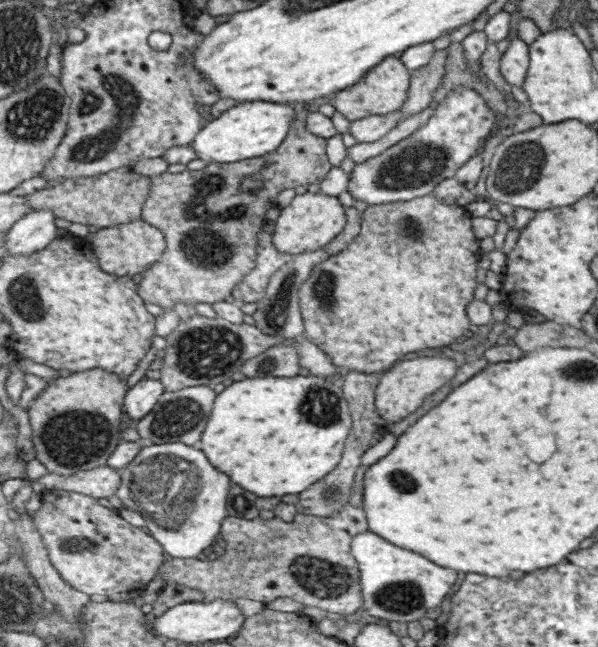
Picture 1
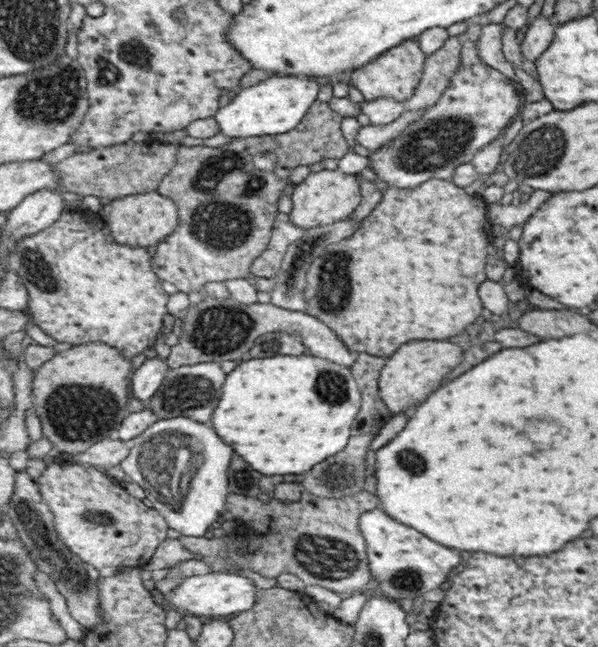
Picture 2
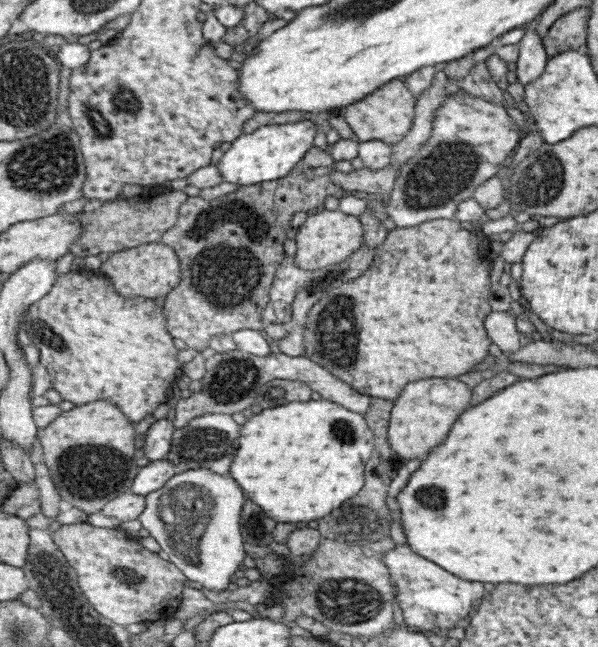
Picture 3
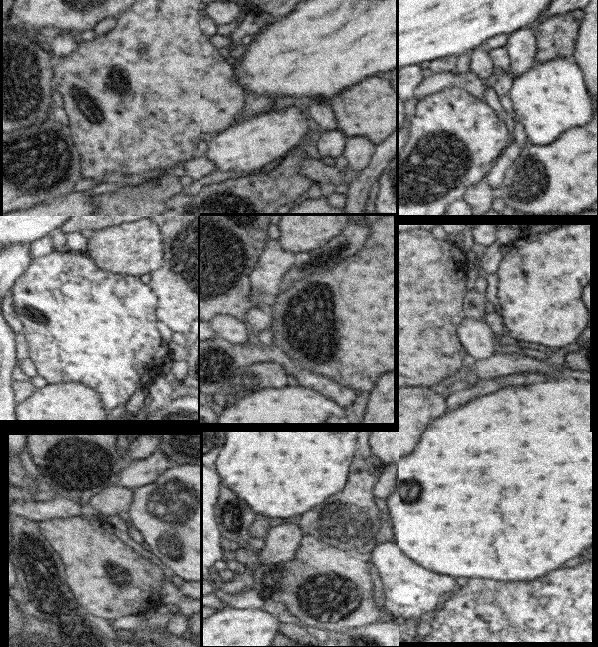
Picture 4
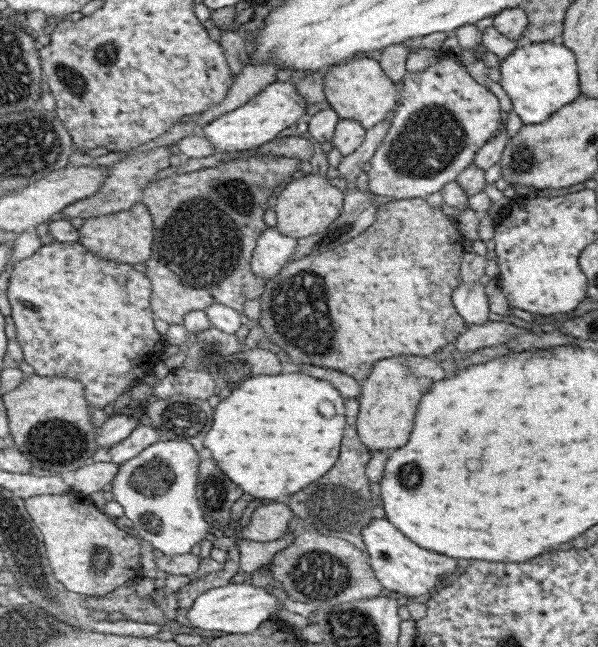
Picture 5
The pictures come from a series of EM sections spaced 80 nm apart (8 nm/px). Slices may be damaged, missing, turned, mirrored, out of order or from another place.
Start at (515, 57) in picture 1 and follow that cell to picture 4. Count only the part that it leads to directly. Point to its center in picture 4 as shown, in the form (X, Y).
(521, 47)

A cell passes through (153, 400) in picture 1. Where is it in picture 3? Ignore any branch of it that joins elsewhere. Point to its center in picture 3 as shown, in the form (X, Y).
(159, 440)

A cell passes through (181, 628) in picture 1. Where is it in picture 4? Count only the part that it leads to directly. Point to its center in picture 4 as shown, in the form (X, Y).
(245, 632)

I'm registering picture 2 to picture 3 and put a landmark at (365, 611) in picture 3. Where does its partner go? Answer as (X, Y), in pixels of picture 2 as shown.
(340, 568)

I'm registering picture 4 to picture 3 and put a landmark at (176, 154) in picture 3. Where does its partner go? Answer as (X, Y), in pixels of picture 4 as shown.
(170, 146)

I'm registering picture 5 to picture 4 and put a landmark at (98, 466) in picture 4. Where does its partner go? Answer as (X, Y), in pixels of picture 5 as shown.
(81, 442)

